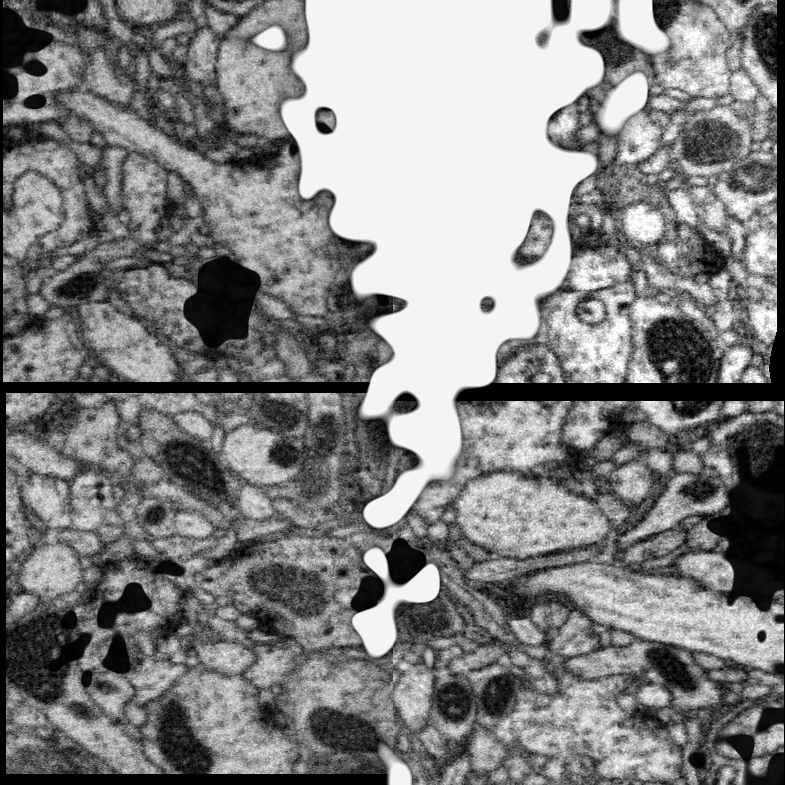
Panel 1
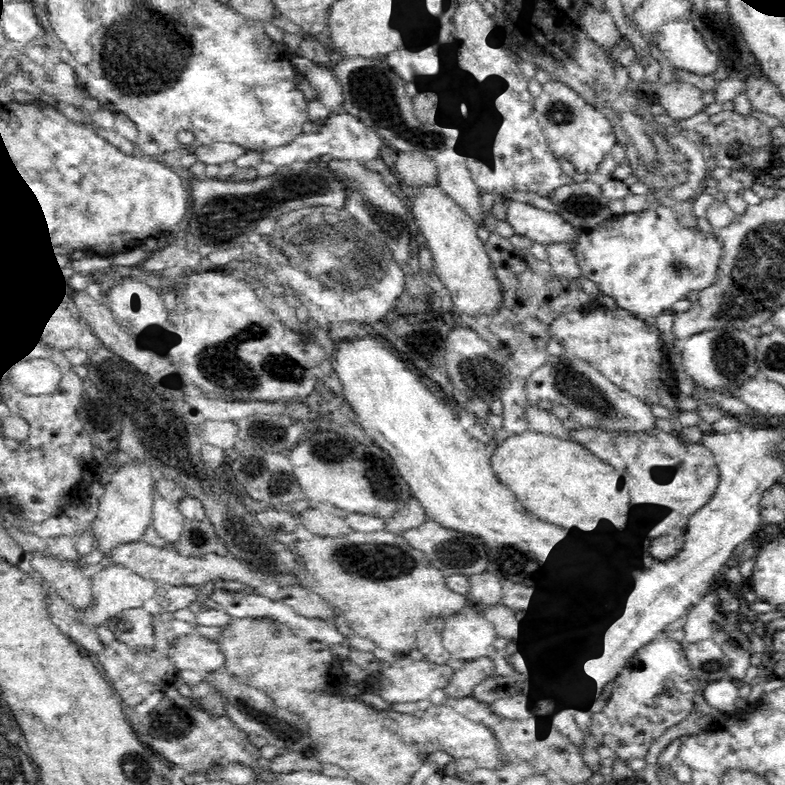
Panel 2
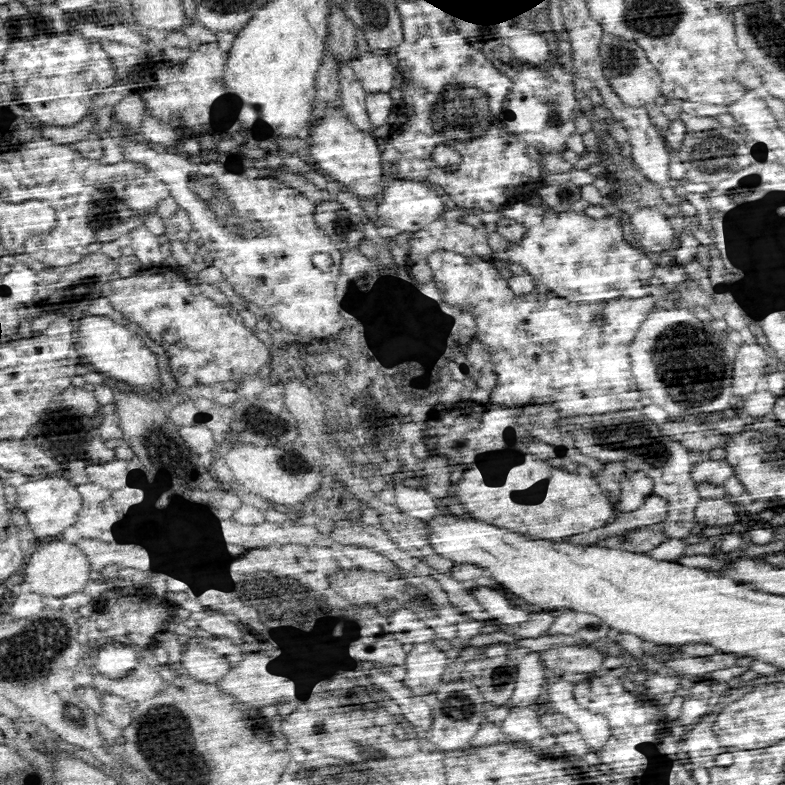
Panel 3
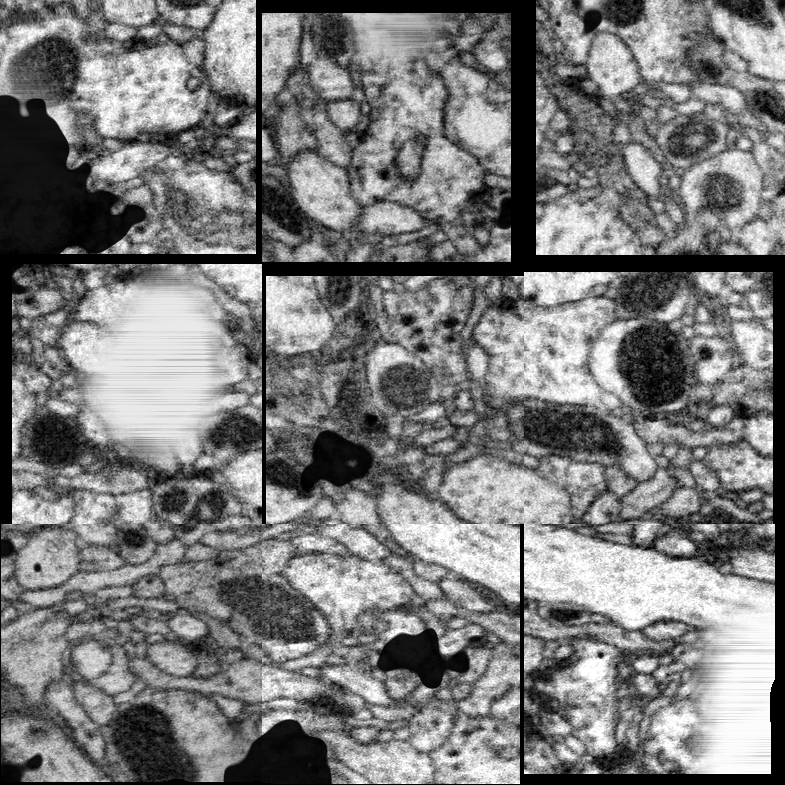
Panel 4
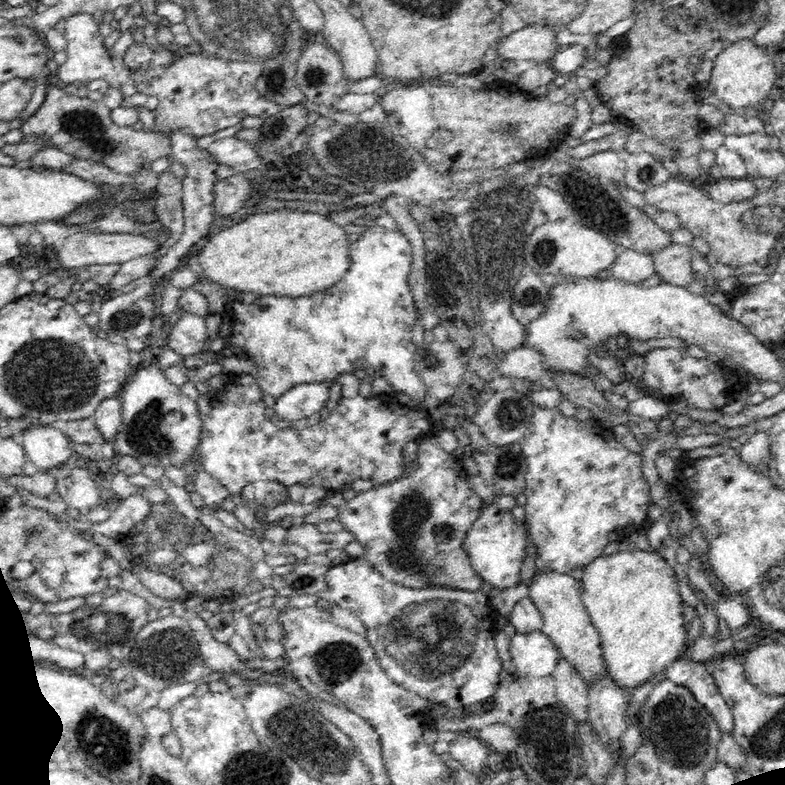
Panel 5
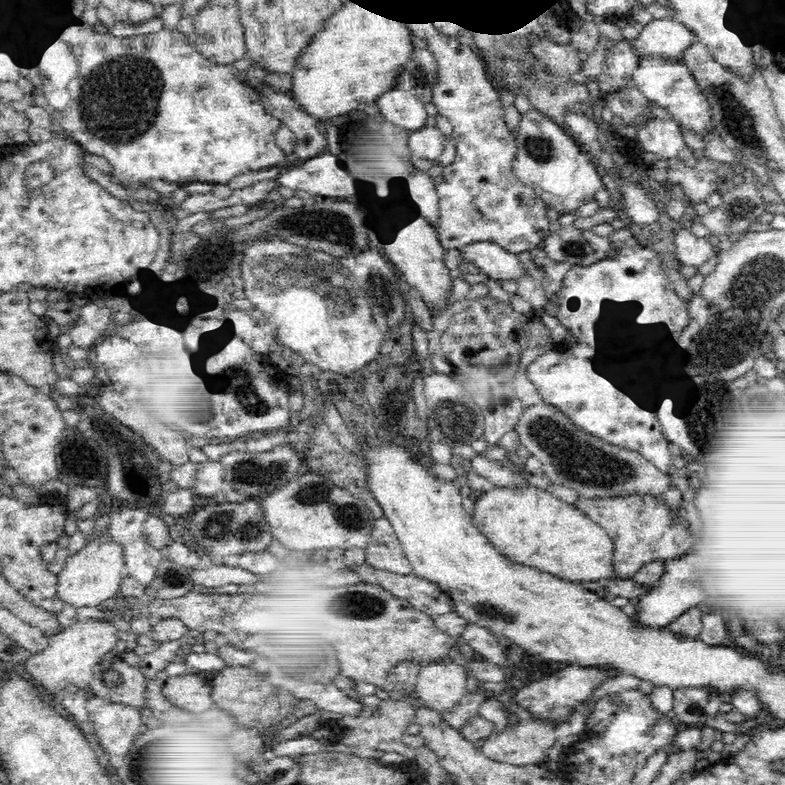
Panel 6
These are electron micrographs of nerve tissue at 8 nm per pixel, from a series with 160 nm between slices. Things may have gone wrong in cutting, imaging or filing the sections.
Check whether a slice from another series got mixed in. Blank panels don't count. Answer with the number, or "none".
none

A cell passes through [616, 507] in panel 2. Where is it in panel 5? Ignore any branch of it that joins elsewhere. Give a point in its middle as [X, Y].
[287, 252]

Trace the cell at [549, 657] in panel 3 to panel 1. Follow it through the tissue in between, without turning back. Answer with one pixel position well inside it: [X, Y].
[654, 662]

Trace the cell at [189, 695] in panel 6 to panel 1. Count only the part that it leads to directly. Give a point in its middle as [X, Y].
[230, 659]

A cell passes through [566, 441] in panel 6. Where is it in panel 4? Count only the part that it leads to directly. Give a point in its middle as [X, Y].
[583, 434]

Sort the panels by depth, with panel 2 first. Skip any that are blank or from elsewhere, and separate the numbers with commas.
2, 6, 4, 3, 1, 5

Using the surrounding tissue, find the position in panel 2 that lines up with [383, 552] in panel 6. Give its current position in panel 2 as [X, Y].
[403, 510]

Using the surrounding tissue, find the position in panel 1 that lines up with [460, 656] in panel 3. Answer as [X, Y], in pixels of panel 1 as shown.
[459, 664]

